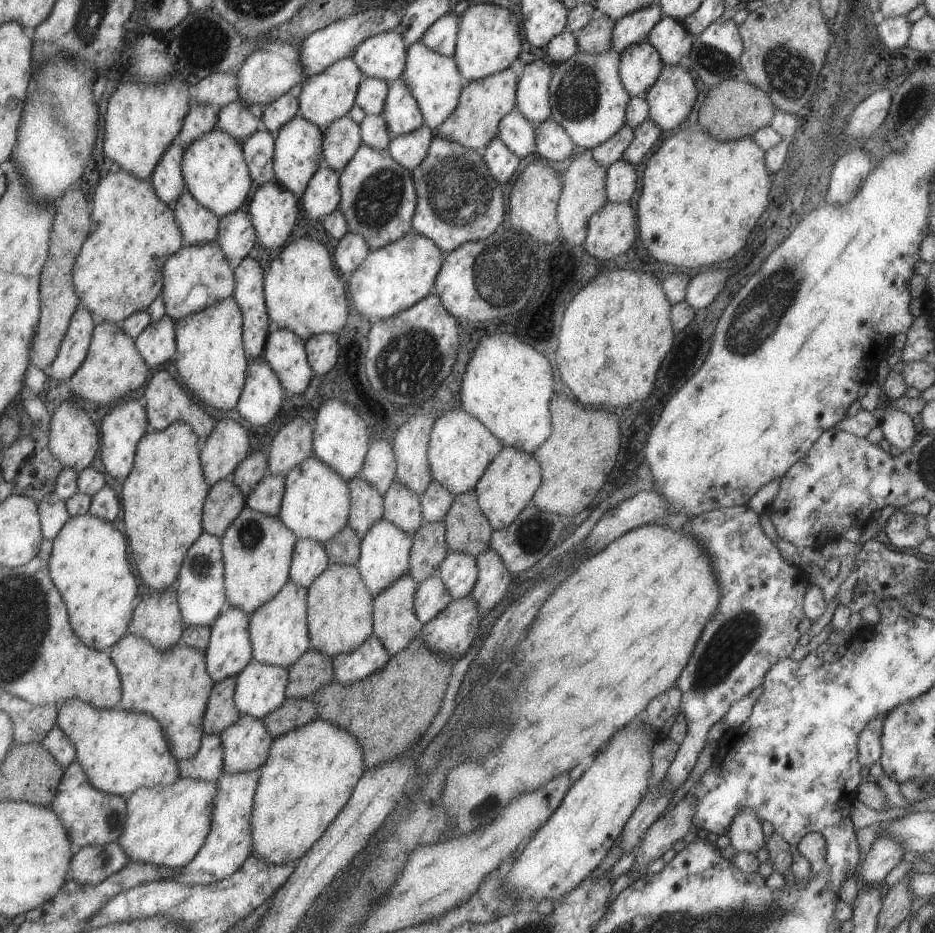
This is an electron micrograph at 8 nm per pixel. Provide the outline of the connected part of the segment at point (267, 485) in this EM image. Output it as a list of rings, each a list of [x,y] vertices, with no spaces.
[[[268,472],[247,496],[246,504],[255,511],[278,515],[285,491],[285,476]]]

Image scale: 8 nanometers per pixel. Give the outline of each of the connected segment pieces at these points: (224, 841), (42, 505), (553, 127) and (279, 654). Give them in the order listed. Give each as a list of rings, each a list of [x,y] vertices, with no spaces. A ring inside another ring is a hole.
[[[254,769],[250,772],[223,773],[218,778],[210,834],[198,854],[186,864],[178,877],[172,878],[173,881],[199,885],[225,879],[234,874],[253,854],[251,816],[260,777],[261,770]]]
[[[55,491],[49,492],[37,503],[41,516],[41,529],[43,538],[54,540],[62,530],[66,521],[71,518],[66,501],[63,501]]]
[[[551,118],[542,121],[535,127],[535,145],[537,154],[545,162],[562,162],[574,153],[575,142],[570,135]]]
[[[288,581],[276,596],[249,614],[249,631],[254,660],[289,668],[311,648],[307,623],[307,588]]]

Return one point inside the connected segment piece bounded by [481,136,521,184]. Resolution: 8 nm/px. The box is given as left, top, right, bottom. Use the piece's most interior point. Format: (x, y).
(502, 162)

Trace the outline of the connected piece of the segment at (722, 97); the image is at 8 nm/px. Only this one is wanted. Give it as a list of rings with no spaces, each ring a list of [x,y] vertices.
[[[723,80],[718,86],[711,87],[700,106],[699,126],[722,142],[752,137],[759,128],[771,124],[775,110],[776,106],[768,93],[751,82]]]

